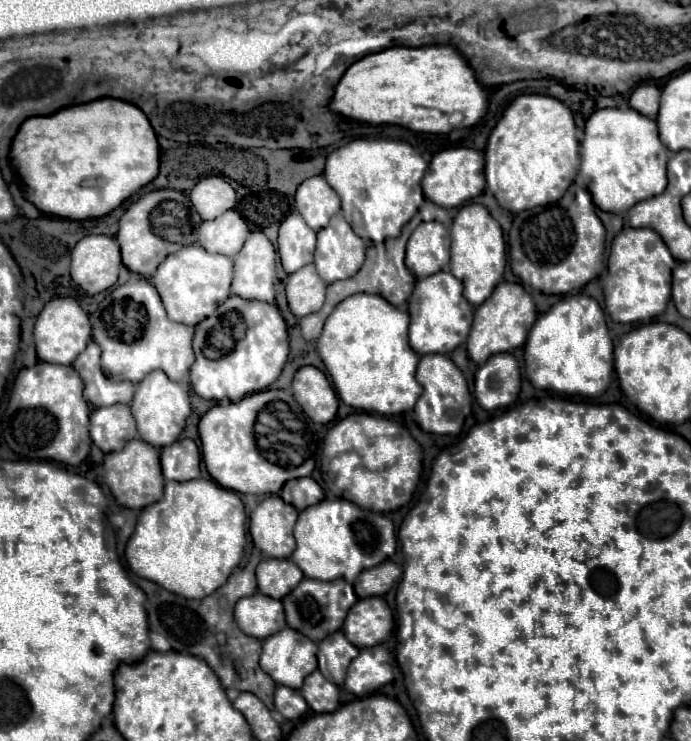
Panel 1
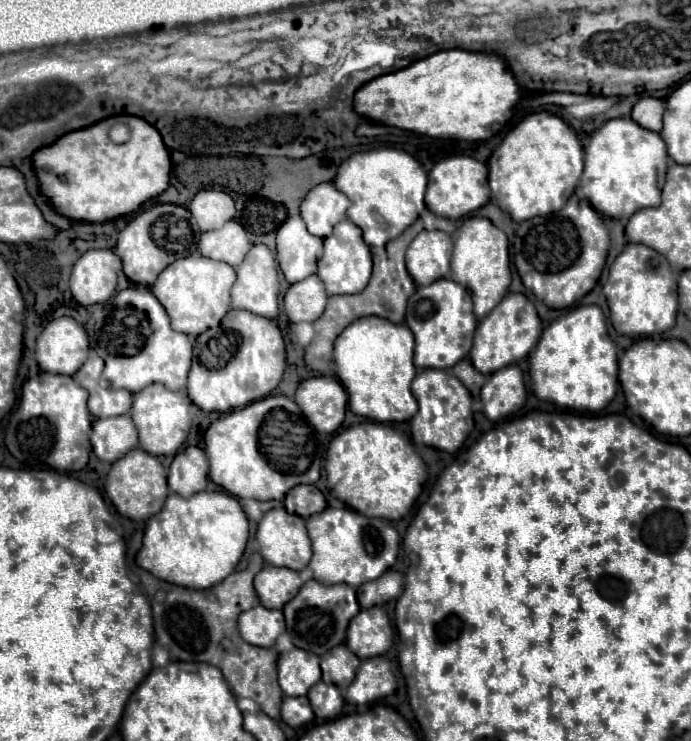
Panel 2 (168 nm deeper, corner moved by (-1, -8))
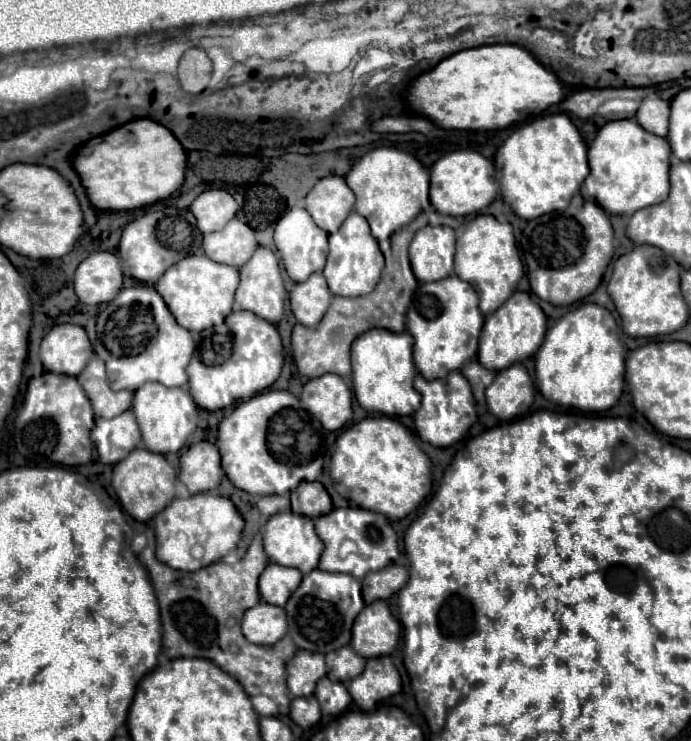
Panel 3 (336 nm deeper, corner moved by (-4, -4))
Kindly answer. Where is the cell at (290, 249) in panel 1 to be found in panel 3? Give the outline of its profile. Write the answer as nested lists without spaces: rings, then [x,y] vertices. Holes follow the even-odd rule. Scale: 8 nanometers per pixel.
[[[303,206],[291,208],[275,226],[275,246],[281,254],[283,266],[293,282],[307,280],[313,272],[321,272],[327,258],[327,234],[311,220]]]

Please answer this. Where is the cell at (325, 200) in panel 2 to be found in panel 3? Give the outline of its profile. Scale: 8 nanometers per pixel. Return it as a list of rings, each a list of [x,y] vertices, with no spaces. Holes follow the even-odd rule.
[[[341,176],[321,178],[305,196],[305,210],[315,224],[329,234],[339,230],[343,220],[351,214],[353,204],[355,194]]]

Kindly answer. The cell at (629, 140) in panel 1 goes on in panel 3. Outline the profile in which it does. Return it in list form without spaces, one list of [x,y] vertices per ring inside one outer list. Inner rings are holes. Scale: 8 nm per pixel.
[[[633,118],[607,122],[589,146],[589,176],[583,182],[587,194],[607,214],[635,214],[639,208],[659,204],[669,194],[669,156],[667,138],[651,136]]]

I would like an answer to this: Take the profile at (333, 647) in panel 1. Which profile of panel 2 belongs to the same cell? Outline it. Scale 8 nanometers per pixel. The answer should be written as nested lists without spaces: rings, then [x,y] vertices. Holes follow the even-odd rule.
[[[340,644],[332,648],[332,652],[326,652],[322,656],[322,672],[324,672],[322,680],[328,684],[336,684],[344,692],[348,684],[354,680],[358,666],[360,658],[348,652],[346,644]]]

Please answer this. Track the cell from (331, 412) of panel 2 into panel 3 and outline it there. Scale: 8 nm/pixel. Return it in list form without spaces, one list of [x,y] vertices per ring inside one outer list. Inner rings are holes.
[[[323,374],[309,380],[301,392],[301,404],[329,432],[339,430],[353,416],[351,390],[337,374]]]

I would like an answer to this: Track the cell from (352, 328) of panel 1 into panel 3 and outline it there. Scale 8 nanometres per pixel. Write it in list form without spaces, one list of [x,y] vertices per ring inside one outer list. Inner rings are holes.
[[[371,328],[359,334],[351,346],[351,366],[353,366],[353,392],[361,408],[367,412],[381,412],[385,416],[409,416],[419,404],[421,396],[413,388],[413,378],[417,374],[411,356],[411,334],[391,332],[385,328]]]

